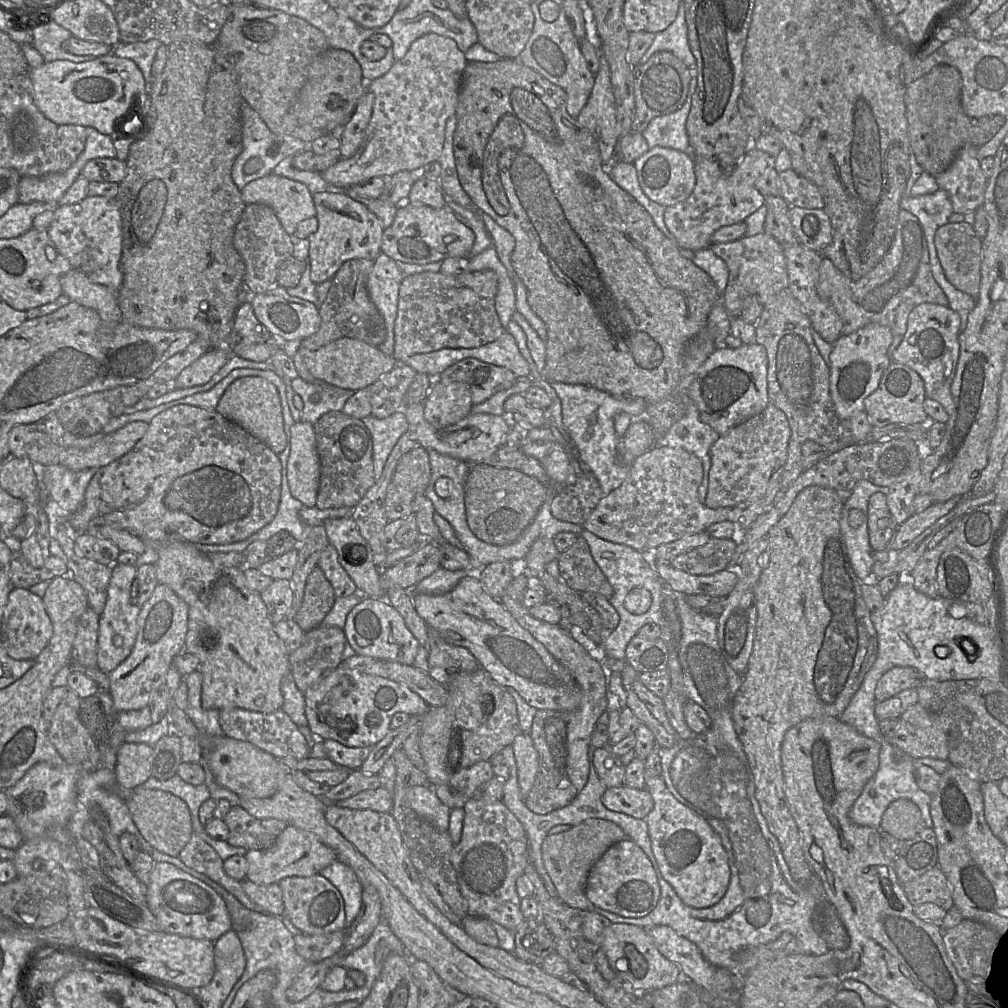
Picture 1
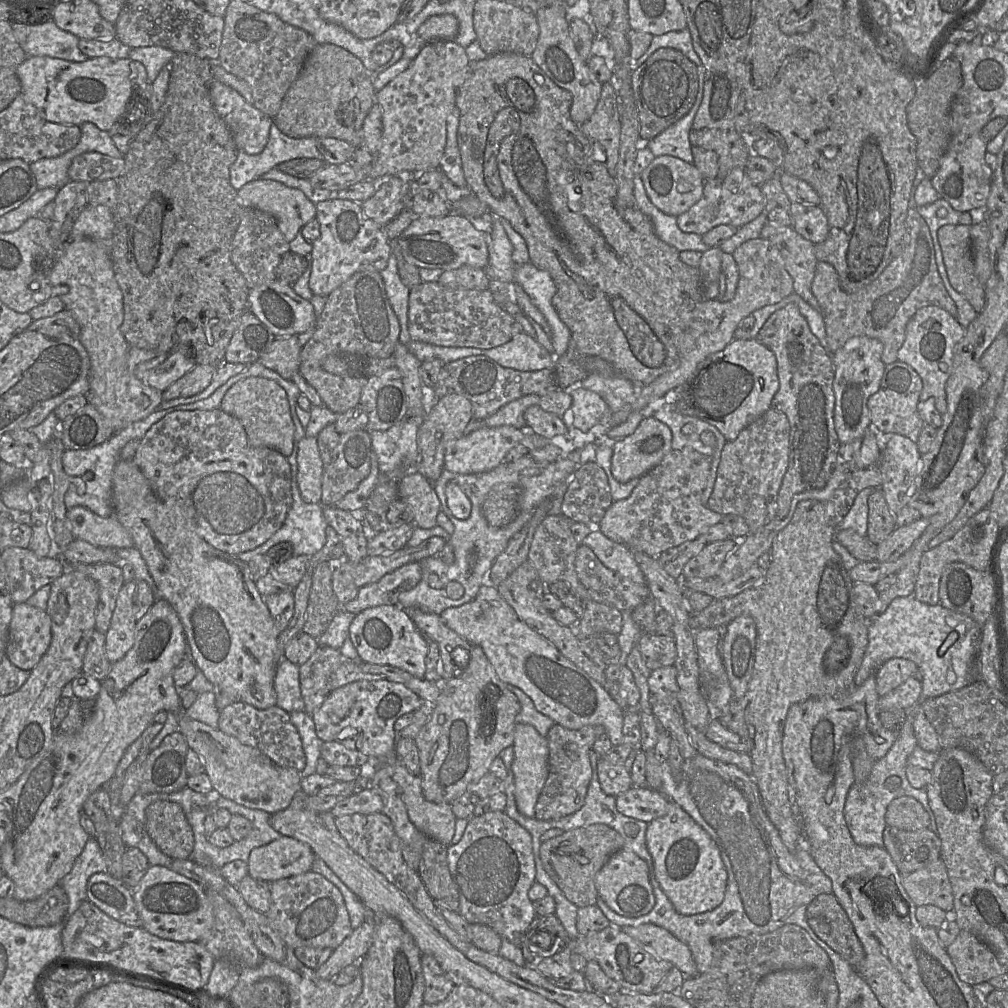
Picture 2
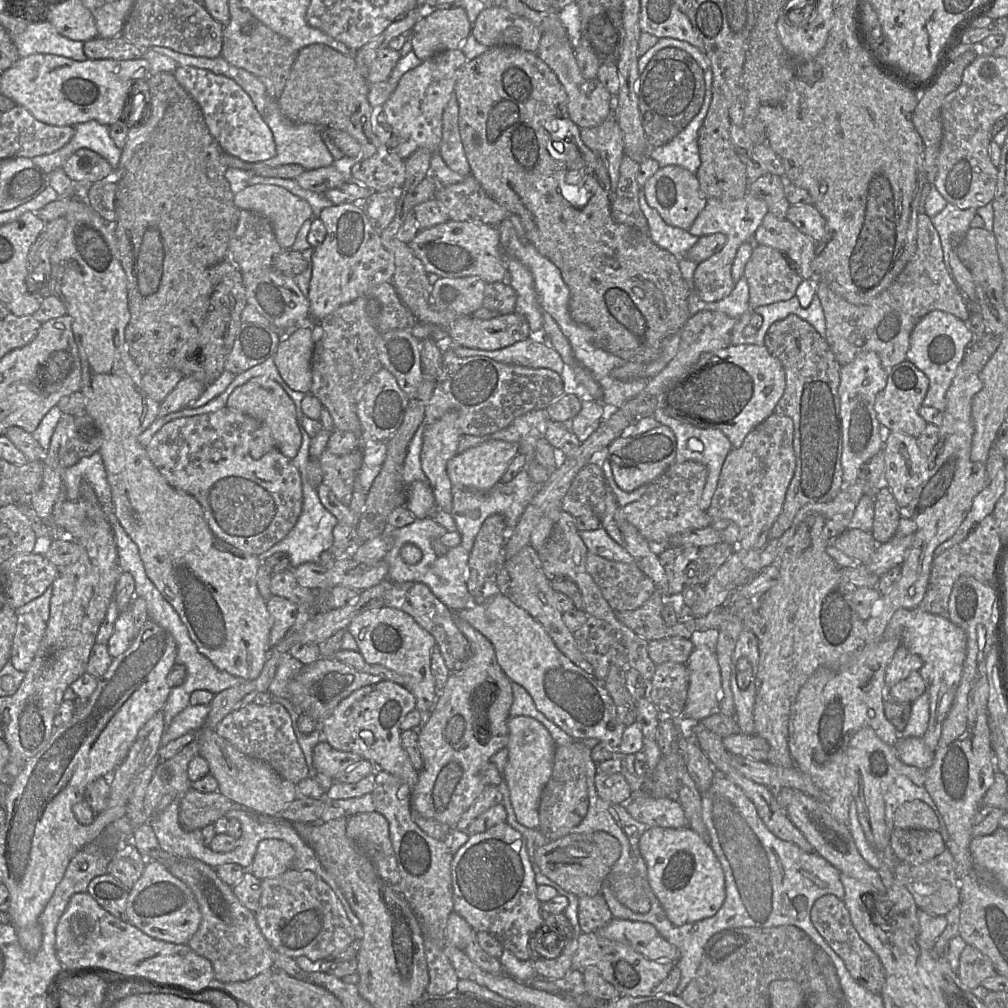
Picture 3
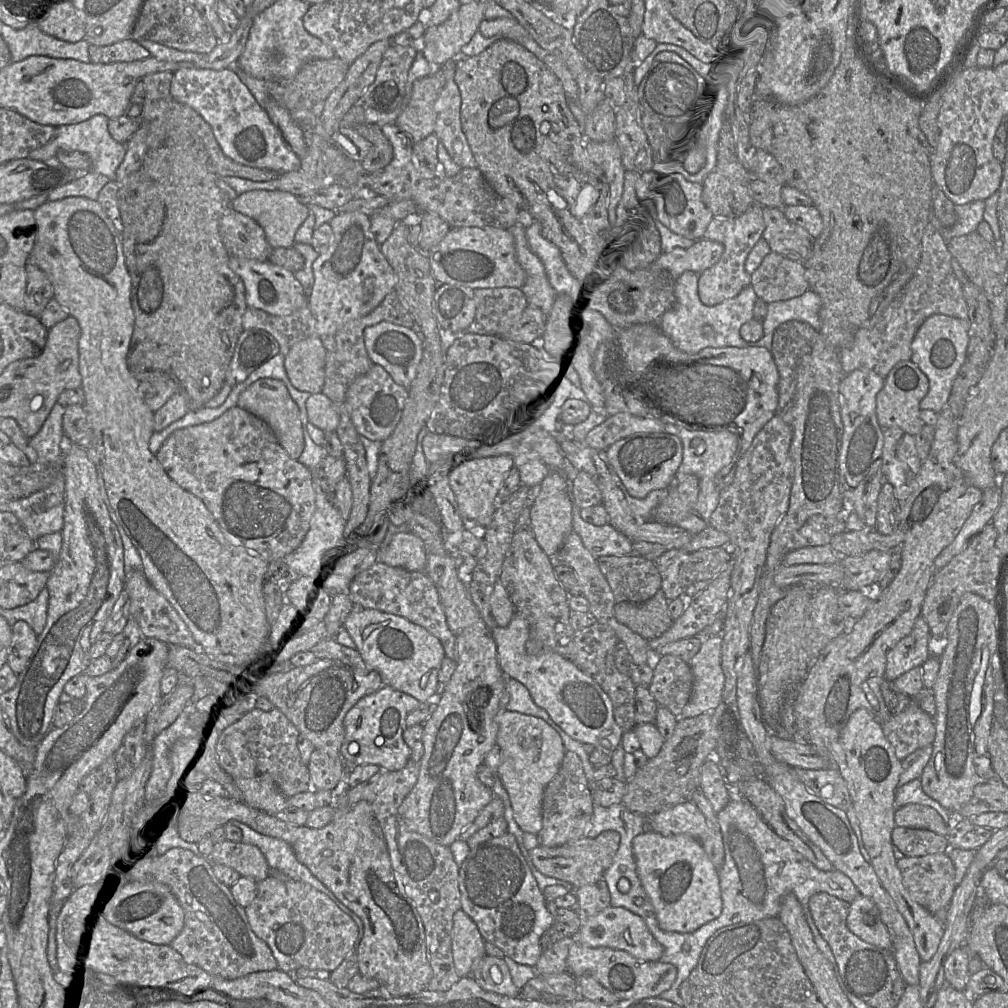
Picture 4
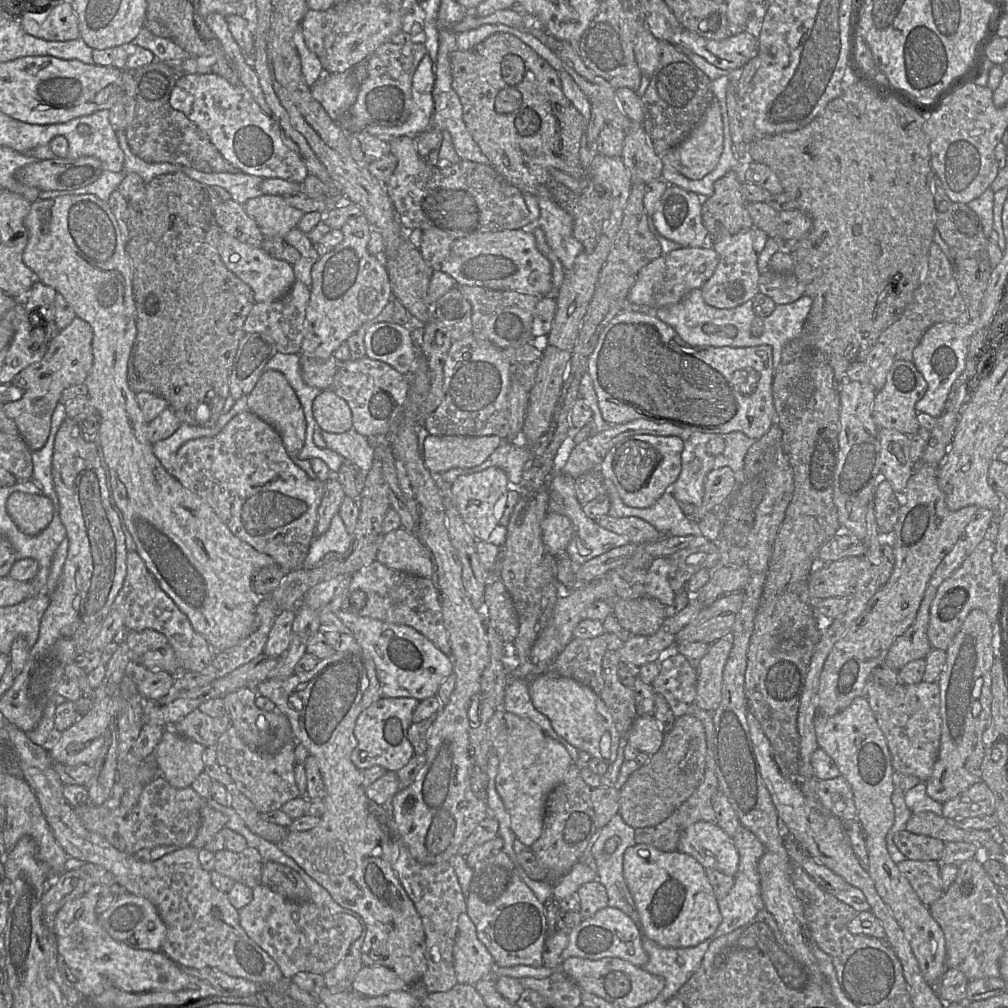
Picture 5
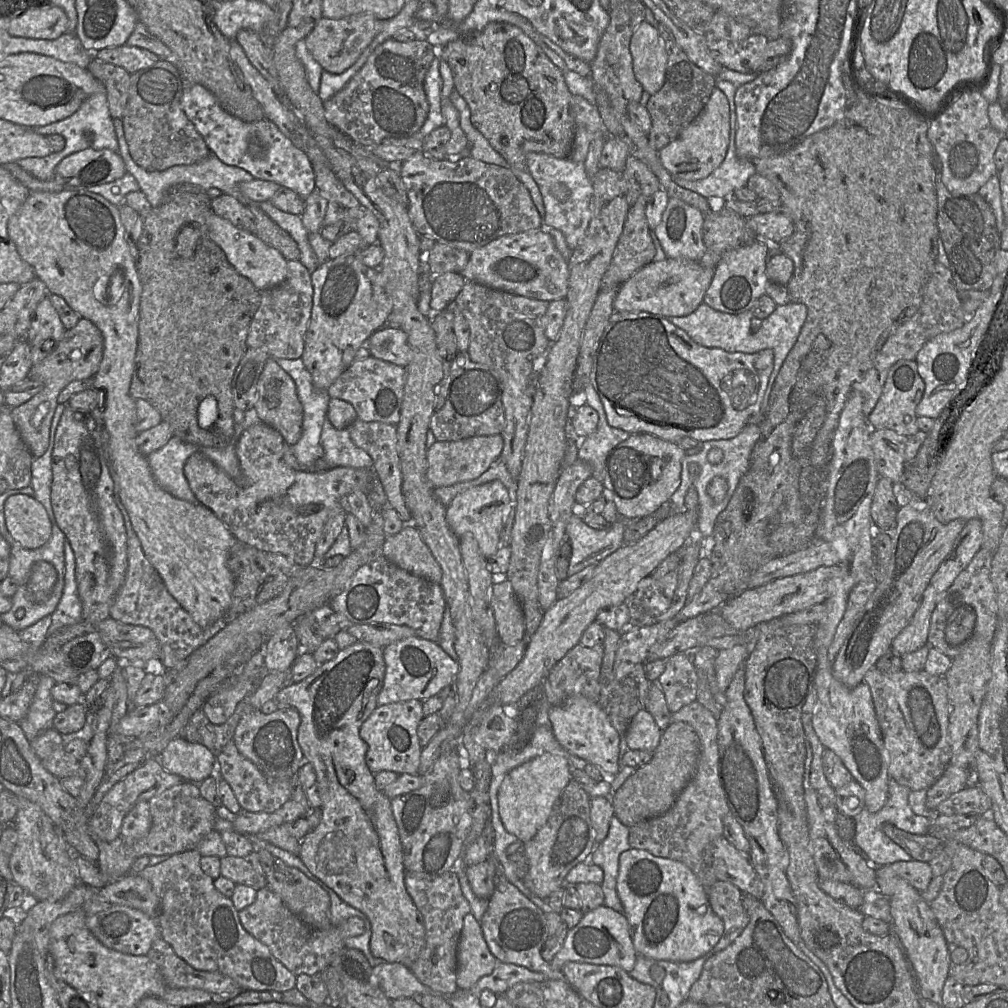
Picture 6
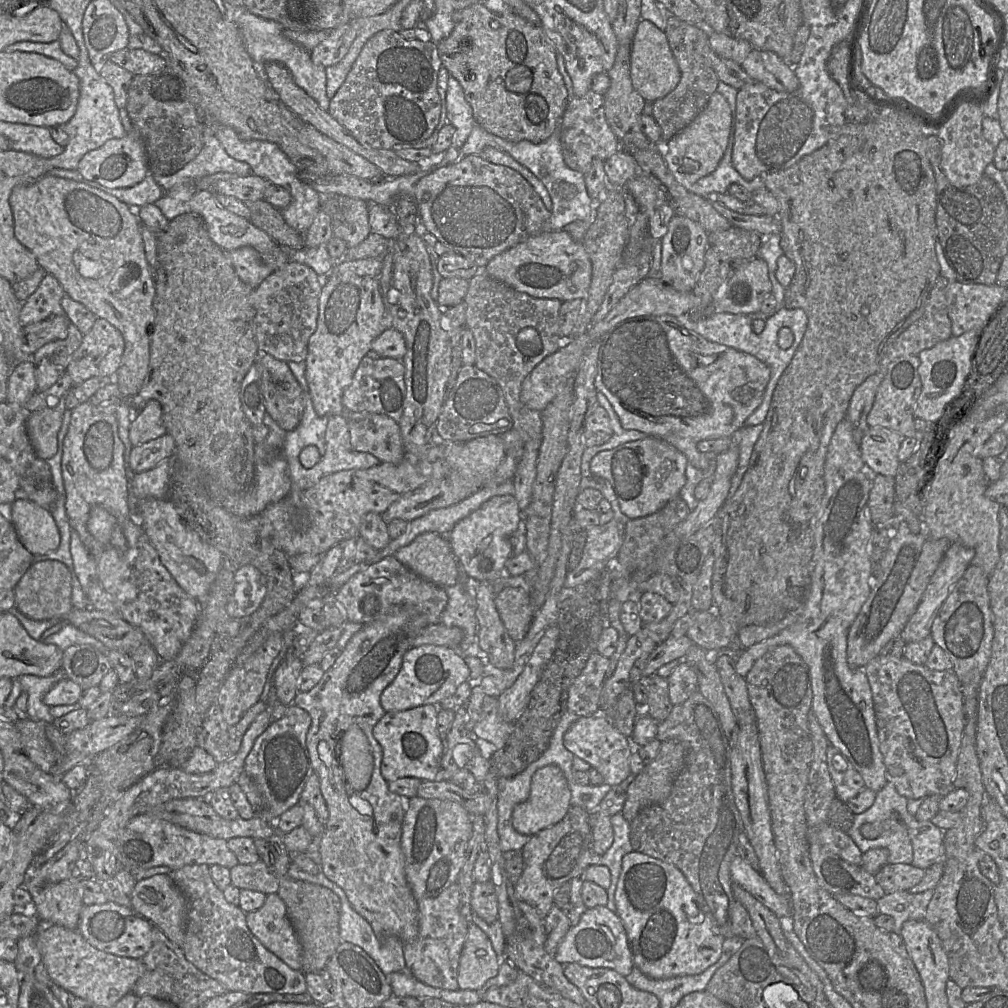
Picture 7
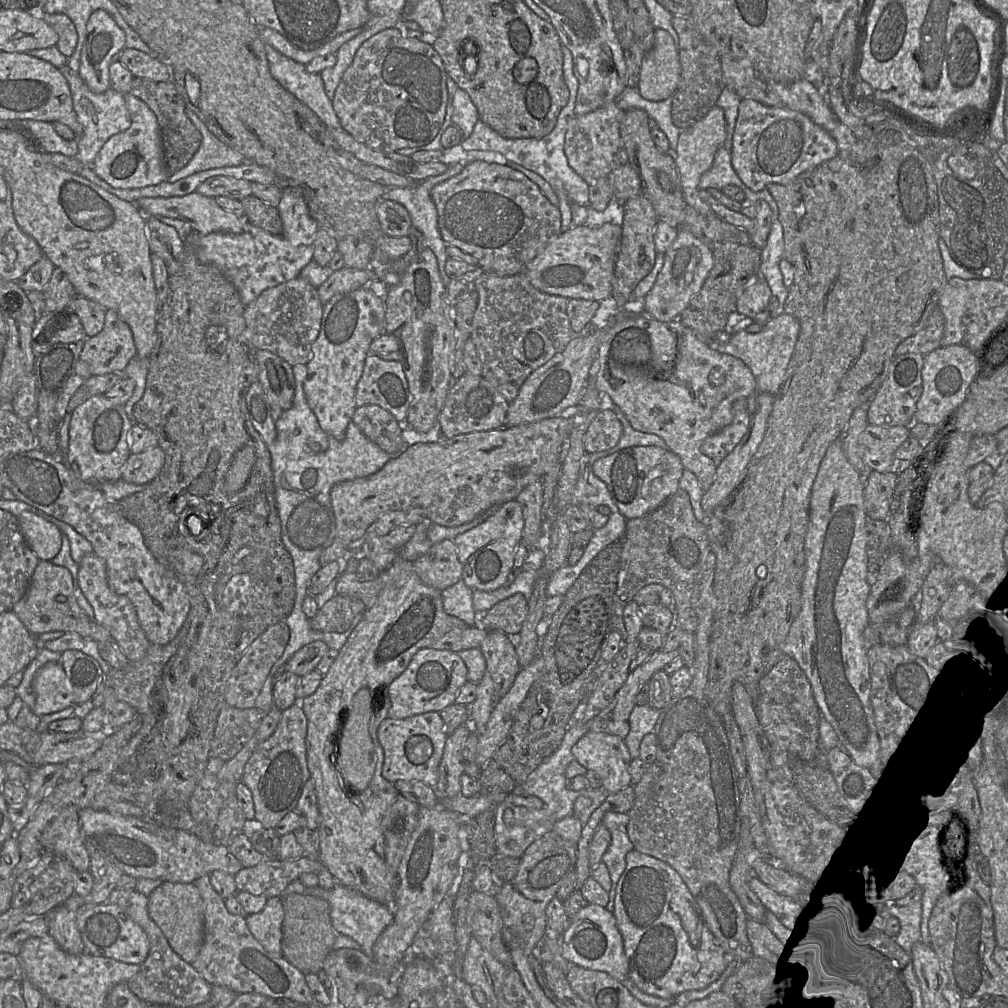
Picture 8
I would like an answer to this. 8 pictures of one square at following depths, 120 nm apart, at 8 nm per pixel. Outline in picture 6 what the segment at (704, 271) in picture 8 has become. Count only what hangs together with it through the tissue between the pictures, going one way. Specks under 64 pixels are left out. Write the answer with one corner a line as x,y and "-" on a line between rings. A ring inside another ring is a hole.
669,198
661,222
654,229
667,258
700,261
704,252
702,228
705,214
678,198

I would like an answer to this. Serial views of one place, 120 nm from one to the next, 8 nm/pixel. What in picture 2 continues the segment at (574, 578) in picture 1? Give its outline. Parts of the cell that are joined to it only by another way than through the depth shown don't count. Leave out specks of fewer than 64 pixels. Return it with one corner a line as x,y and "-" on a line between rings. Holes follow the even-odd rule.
586,545
577,549
575,570
591,599
619,611
633,610
650,598
647,584
635,583
608,569

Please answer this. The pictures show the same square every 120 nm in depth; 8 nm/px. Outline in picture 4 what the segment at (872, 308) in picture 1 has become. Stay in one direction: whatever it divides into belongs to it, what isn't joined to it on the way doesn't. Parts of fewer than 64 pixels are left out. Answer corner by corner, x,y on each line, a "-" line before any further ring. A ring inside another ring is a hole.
929,222
921,240
920,261
913,277
873,327
858,330
851,345
838,351
844,374
857,369
868,369
885,379
897,363
911,360
912,341
927,318
942,314
968,321
968,307
962,284
953,273
951,259
939,231

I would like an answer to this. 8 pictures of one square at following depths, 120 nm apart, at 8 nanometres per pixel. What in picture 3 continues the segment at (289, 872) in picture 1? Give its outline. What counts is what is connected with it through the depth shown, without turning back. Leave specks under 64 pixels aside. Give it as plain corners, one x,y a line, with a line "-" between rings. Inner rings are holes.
265,839
258,844
249,871
260,880
276,877
291,869
294,857
295,850
288,842

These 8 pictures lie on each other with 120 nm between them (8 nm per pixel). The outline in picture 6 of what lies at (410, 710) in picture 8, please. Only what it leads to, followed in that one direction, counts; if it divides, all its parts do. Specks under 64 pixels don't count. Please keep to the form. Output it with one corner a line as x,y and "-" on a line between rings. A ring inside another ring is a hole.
414,636
383,648
385,676
382,689
377,696
377,705
408,700
424,701
443,688
455,683
459,664
439,646
438,643

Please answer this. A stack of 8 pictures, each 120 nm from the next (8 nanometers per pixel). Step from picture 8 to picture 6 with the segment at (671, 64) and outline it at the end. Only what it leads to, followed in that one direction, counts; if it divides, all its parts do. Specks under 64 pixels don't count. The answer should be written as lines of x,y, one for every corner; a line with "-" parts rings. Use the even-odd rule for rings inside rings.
643,21
630,40
634,75
643,90
653,95
664,84
667,54
657,28

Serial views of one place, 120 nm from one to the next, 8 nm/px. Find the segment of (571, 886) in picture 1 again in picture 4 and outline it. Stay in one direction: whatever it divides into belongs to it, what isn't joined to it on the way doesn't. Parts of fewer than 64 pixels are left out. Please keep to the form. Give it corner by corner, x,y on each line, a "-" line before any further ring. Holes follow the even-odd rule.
603,831
595,838
582,837
571,840
561,846
538,846
530,850
532,863
545,876
563,880
575,888
594,884
603,878
610,867
620,845
620,834
615,831

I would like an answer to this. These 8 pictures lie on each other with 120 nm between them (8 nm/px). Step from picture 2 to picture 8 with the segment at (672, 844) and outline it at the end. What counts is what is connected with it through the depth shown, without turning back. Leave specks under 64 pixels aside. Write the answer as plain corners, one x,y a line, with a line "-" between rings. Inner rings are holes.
636,849
629,851
626,855
626,868
617,883
613,914
616,919
617,928
623,939
624,951
628,961
628,978
643,992
660,998
669,999
685,991
704,989
715,982
724,972
727,965
726,953
705,924
699,907
688,886
683,881
680,874
668,863
639,852

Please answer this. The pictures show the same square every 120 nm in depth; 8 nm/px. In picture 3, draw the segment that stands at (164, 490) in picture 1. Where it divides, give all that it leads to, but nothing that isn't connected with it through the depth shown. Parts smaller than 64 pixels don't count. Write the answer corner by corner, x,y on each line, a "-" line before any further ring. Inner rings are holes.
225,406
215,412
169,421
145,447
149,459
168,484
198,501
205,521
218,538
255,556
287,536
297,523
303,506
300,472
289,458
277,449
270,450
259,459
250,455
250,443
259,427
256,418

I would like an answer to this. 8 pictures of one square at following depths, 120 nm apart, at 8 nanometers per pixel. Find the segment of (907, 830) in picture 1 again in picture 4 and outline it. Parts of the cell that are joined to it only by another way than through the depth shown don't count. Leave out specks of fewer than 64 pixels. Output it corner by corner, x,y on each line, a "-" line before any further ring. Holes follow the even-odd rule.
909,803
894,813
895,826
927,829
942,836
947,836
949,827
940,814
932,807

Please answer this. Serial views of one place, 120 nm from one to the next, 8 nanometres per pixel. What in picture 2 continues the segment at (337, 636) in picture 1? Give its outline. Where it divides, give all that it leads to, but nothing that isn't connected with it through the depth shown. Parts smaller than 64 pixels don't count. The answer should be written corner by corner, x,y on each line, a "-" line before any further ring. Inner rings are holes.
318,646
309,660
300,666
300,688
305,712
312,714
320,708
329,691
331,675
343,661
339,650

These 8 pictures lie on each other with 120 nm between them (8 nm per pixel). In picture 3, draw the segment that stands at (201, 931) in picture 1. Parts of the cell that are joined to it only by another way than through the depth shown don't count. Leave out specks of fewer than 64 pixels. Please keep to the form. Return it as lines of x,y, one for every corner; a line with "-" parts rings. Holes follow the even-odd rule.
147,861
141,877
129,890
126,921
148,936
175,944
187,944
198,930
202,914
190,888
158,861

